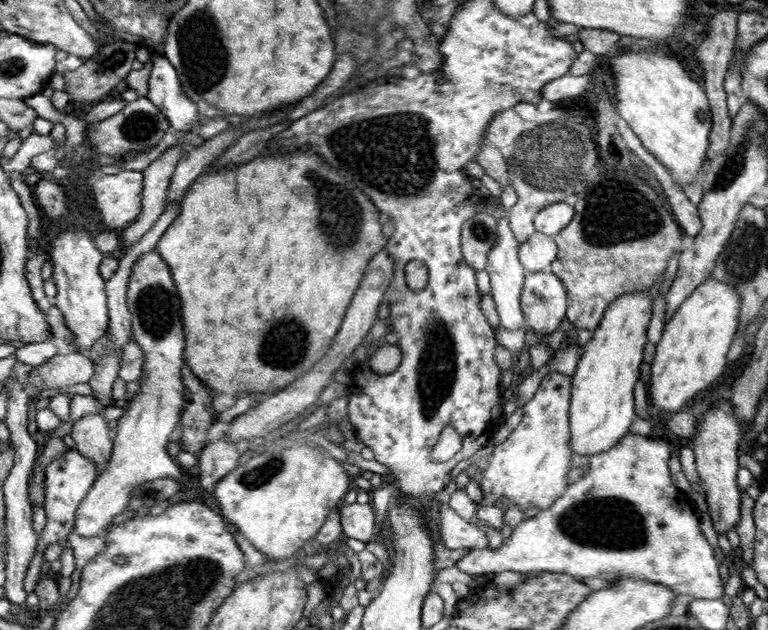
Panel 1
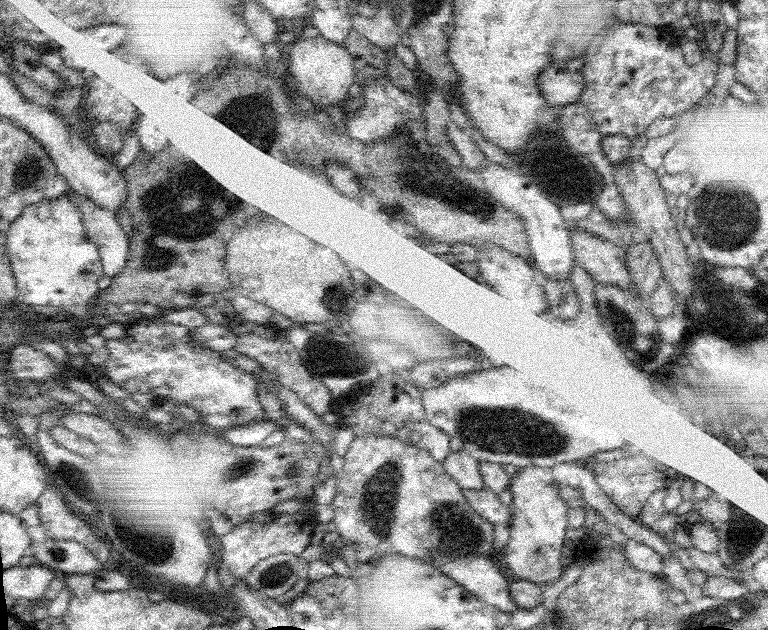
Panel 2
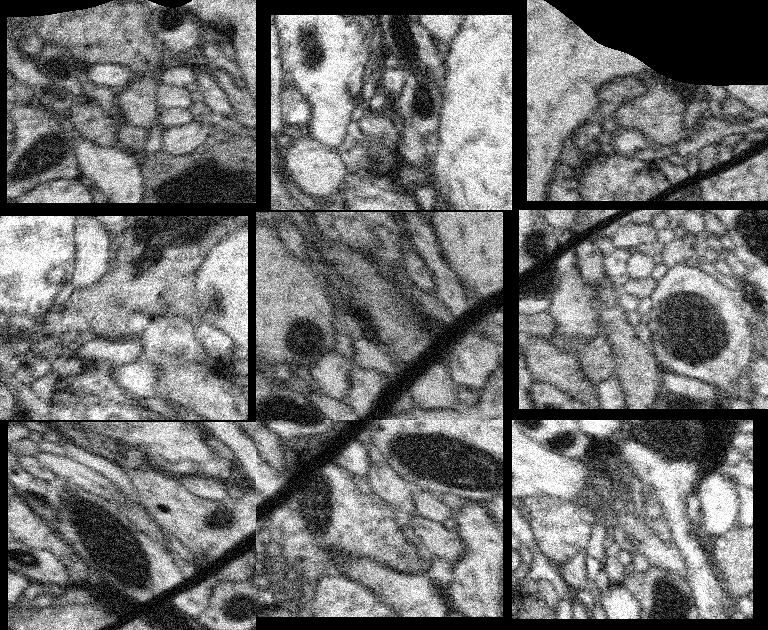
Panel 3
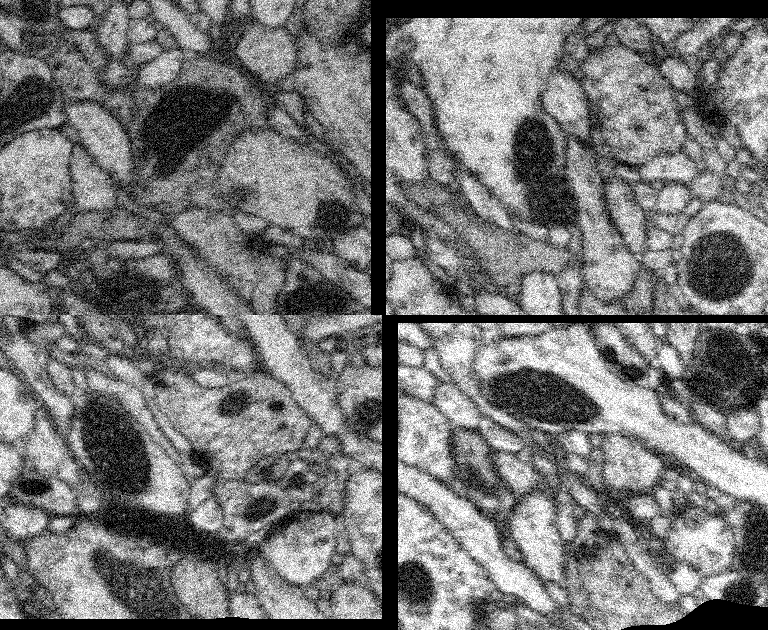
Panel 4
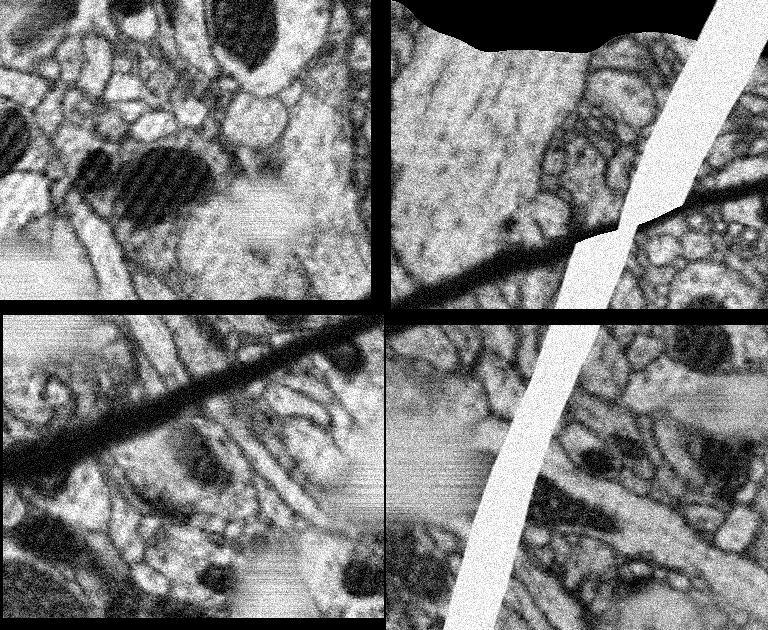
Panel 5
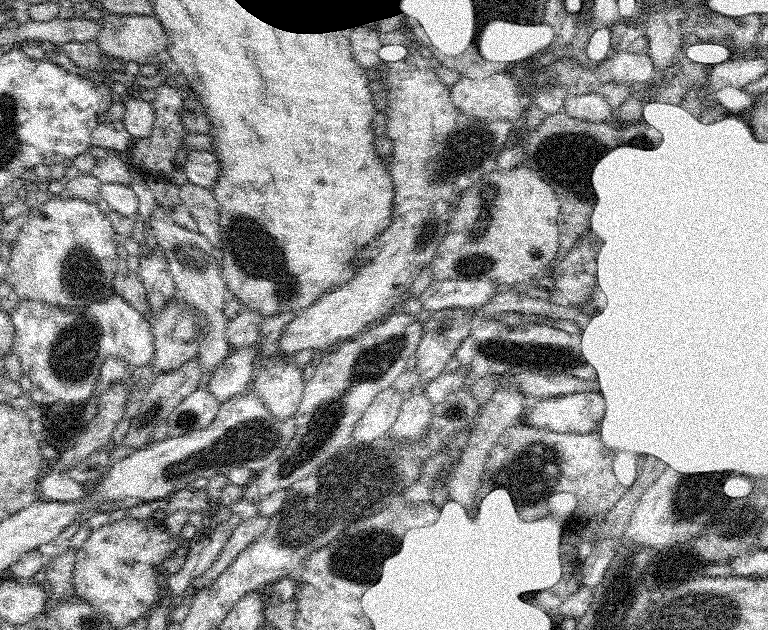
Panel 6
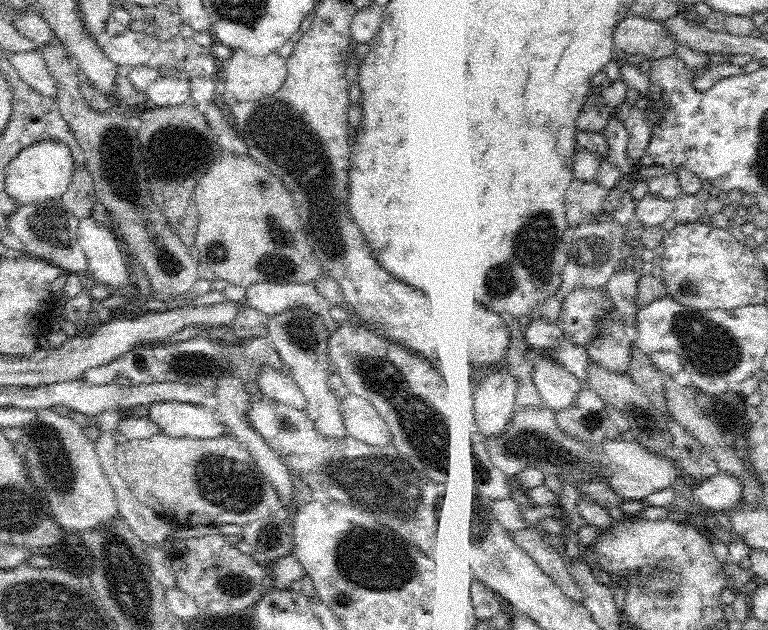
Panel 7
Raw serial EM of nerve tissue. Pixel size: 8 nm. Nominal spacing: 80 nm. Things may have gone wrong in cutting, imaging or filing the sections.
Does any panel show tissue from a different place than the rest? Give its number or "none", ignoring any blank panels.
1

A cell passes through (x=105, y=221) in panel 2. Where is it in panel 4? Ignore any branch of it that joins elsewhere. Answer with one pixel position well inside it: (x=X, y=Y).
(x=93, y=191)

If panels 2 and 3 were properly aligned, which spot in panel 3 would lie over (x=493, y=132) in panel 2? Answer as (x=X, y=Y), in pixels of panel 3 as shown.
(x=469, y=253)

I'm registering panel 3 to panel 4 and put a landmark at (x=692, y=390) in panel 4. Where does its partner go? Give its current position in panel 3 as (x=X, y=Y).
(x=630, y=464)

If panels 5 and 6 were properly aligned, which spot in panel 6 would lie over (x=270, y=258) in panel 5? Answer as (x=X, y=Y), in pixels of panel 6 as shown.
(x=477, y=223)

